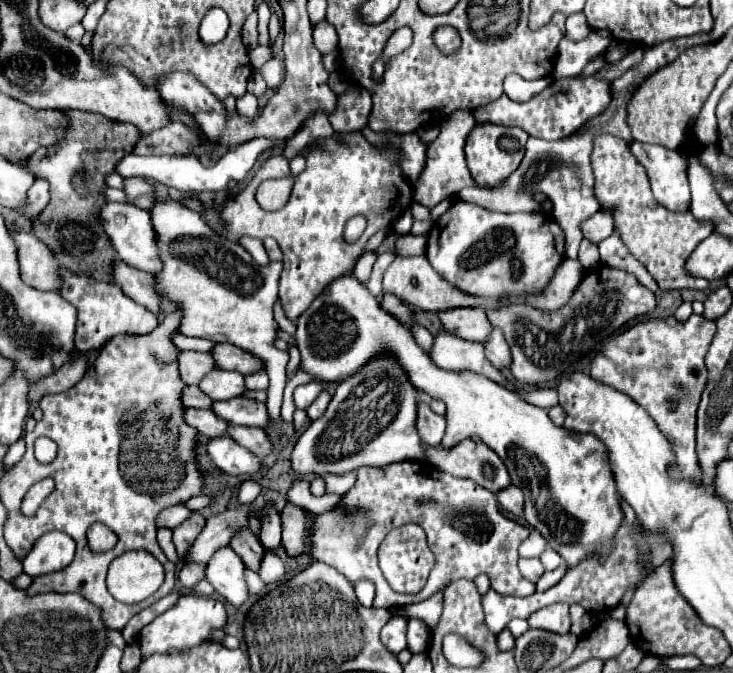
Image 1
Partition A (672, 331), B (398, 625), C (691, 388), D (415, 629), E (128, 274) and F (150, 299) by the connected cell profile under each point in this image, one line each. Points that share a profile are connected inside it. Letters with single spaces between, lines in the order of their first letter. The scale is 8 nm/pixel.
A C
B
D
E F

